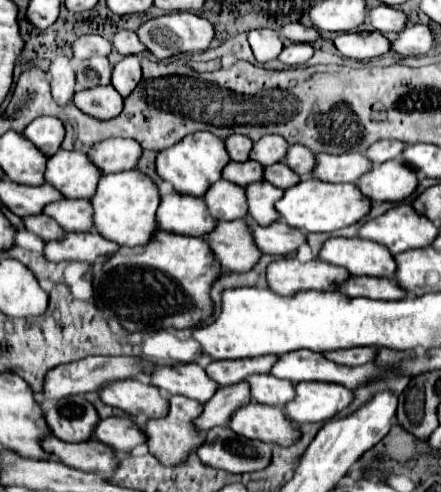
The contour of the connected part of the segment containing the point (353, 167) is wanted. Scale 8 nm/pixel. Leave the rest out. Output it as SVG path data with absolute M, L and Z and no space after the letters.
M361 153L317 155L315 177L329 183L357 183L371 169L373 163Z

